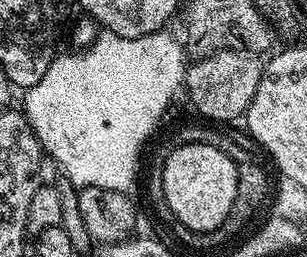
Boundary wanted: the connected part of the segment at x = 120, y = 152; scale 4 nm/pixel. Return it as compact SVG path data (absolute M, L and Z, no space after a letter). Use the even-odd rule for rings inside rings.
M165 29L157 31L155 35L134 37L133 39L107 33L97 34L96 40L89 47L72 53L76 55L57 54L56 58L52 60L50 69L46 69L46 73L42 76L42 81L38 81L38 85L29 87L23 92L24 104L22 104L22 110L25 117L30 121L34 133L40 139L41 148L46 152L47 158L49 155L64 170L63 178L71 183L73 187L77 189L97 187L98 189L114 189L125 193L135 192L136 174L140 171L140 150L143 149L144 142L151 137L152 130L159 125L164 110L171 105L172 98L176 95L176 90L181 90L186 74L186 62L184 63L184 55L186 56L185 44L179 38L176 40L170 32L171 30Z

